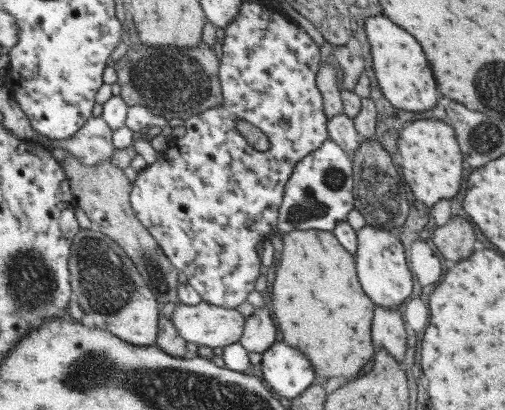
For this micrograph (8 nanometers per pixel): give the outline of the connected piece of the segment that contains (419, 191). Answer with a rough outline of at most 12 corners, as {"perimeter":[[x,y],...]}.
{"perimeter":[[452,127],[398,133],[406,183],[424,205],[456,195],[462,157]]}

